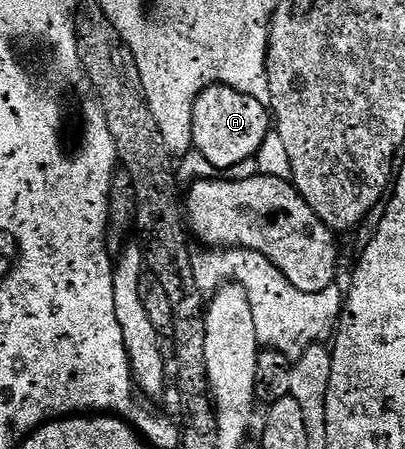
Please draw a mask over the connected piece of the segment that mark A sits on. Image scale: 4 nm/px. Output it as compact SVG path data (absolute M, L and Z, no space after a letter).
M208 87L195 101L192 122L193 148L212 167L227 169L253 158L270 130L270 111L246 93L229 87Z

